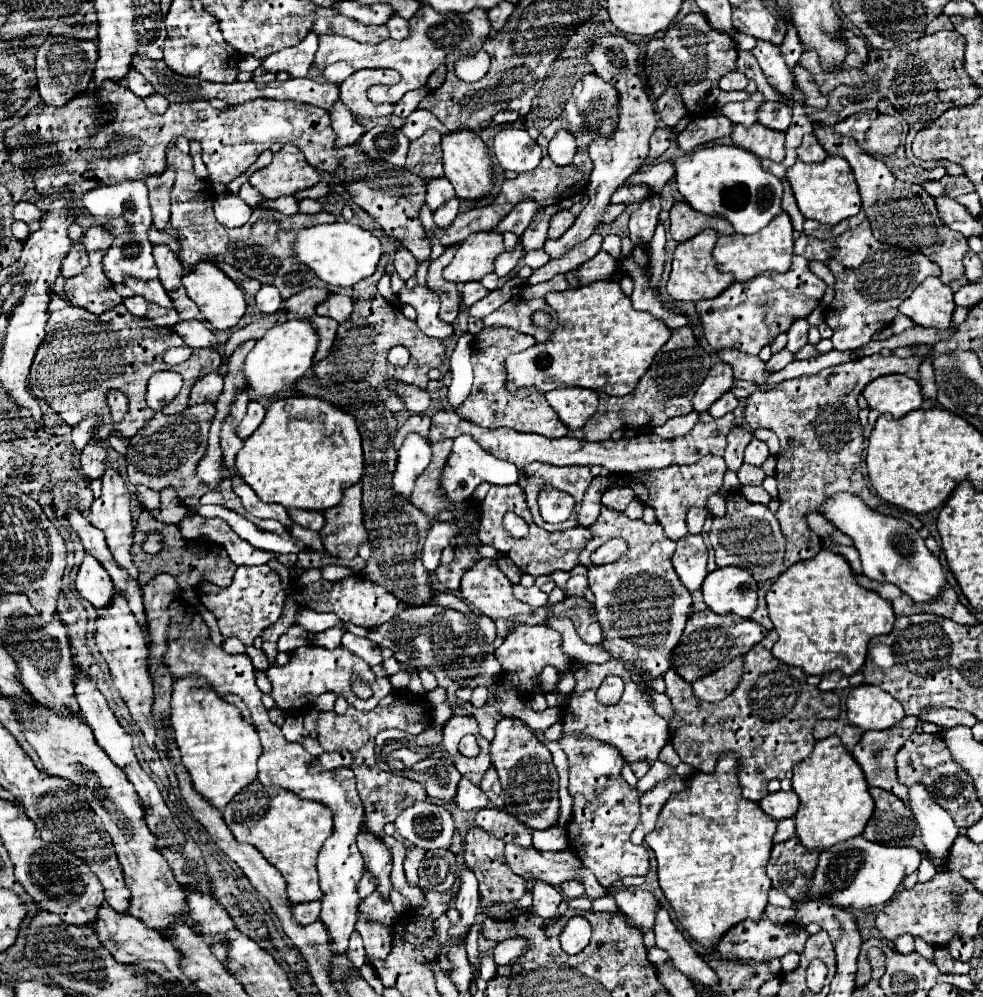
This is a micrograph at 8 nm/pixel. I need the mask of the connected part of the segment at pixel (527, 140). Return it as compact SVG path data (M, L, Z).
M506 127L494 137L494 155L504 171L526 173L538 167L542 151L526 129Z

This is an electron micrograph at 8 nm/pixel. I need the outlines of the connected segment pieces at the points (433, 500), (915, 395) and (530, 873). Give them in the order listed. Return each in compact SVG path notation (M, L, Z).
M444 439L440 443L434 443L432 445L432 461L424 469L424 473L416 479L416 487L412 491L410 501L424 513L440 513L442 509L446 509L450 505L438 489L438 479L440 479L444 461L450 455L452 446L452 439Z
M900 373L874 379L870 385L866 385L862 395L866 397L870 409L890 413L894 419L900 419L906 413L920 409L922 403L922 391L918 381Z
M506 845L506 861L510 869L524 879L542 879L554 887L560 887L564 881L578 879L584 869L580 859L570 851L542 853L534 847L522 849L518 845Z

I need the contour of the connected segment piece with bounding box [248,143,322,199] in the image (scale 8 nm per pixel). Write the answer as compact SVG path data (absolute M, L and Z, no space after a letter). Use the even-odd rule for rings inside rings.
M282 145L268 167L250 175L250 185L264 197L276 199L282 195L294 195L300 189L308 189L322 181L322 173L306 163L296 145Z

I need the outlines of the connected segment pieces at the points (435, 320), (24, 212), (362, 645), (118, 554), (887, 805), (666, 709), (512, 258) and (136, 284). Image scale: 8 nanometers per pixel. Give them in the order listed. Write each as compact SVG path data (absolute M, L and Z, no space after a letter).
M416 285L414 289L404 287L398 297L402 303L408 303L418 311L416 323L426 335L438 339L446 339L452 335L452 325L442 323L442 319L438 317L440 299L436 299L436 293L428 291L428 287L420 287L420 285Z
M20 201L12 207L12 217L18 221L24 221L32 231L36 231L40 227L40 219L42 219L42 211L28 201Z
M344 633L342 635L342 647L352 651L354 655L362 657L368 665L378 665L382 663L382 655L380 655L380 647L376 643L372 643L366 637L356 637L352 633Z
M106 467L104 475L102 475L102 495L92 503L88 519L94 527L98 527L104 535L106 535L106 543L110 553L114 555L116 563L126 569L132 577L138 577L138 569L132 563L132 535L134 535L134 527L132 527L132 511L130 511L130 491L124 483L124 479L118 475L118 471L114 471L112 467Z
M870 787L870 795L876 801L874 815L870 817L862 837L868 841L876 841L882 845L904 845L916 847L924 853L924 843L920 839L920 831L912 817L912 811L906 807L902 799L896 795Z
M654 693L652 695L652 701L654 701L654 709L660 717L664 717L666 721L670 721L670 715L672 715L672 703L668 699L668 695L660 695L660 693Z
M518 241L516 247L514 247L514 251L502 251L496 257L496 275L498 277L506 277L508 273L512 273L522 257L524 257L524 249L522 249L522 245Z
M126 279L124 281L136 295L144 297L146 301L150 303L156 303L160 307L168 307L168 309L174 309L174 303L172 299L168 297L168 293L164 291L162 283L158 279L152 279L152 281L142 281L142 279Z

